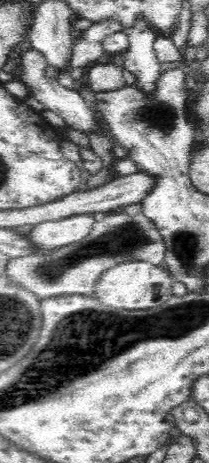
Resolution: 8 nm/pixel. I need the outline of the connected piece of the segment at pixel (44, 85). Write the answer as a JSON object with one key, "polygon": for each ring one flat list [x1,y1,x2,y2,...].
{"polygon":[[27,49,25,53,19,56,19,68,16,78,21,80,29,89,30,95,35,97,37,101,43,103,44,107,52,112,58,113,67,126,73,129,88,133,96,132,98,125,95,112,88,104,88,101,76,89,63,87,55,78,51,78,47,74,47,65,45,56,36,49]]}

